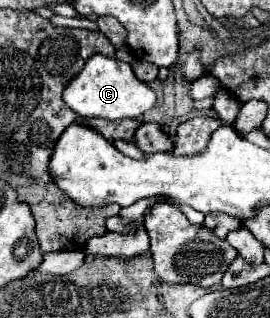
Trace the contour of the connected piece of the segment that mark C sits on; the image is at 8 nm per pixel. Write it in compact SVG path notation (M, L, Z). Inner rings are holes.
M93 55L85 63L83 71L65 87L63 99L79 117L87 117L87 119L89 117L103 117L103 119L129 117L129 119L137 119L155 105L157 95L147 83L143 83L135 77L129 63L123 63L119 59Z

